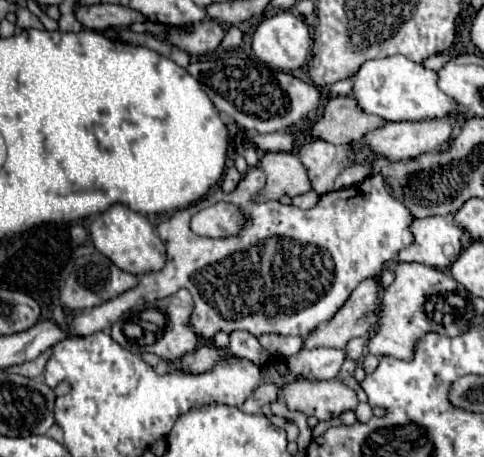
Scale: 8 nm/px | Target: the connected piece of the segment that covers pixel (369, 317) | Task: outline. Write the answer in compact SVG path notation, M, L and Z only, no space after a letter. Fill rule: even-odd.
M366 278L364 282L358 284L358 288L352 292L348 302L338 310L338 314L324 326L312 330L308 338L304 340L304 348L344 348L352 338L366 336L370 330L378 326L378 314L380 314L380 282L376 278Z

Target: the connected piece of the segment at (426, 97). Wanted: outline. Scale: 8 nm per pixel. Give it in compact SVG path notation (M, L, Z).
M390 56L362 64L362 68L354 74L354 98L358 100L358 106L364 112L382 116L390 122L444 118L448 114L462 116L460 104L452 102L452 98L448 98L438 88L436 72L404 56Z

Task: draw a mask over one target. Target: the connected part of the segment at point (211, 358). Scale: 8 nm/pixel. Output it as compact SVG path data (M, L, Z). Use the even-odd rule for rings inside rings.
M200 346L200 348L194 352L194 356L196 356L194 364L188 366L188 368L184 368L186 372L194 372L194 374L202 374L202 372L210 370L210 368L212 368L218 360L222 360L222 358L234 358L232 354L224 354L222 350L210 348L210 346Z

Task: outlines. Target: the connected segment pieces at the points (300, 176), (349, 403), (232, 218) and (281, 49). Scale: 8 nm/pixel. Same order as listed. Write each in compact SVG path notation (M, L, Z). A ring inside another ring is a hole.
M266 152L262 164L266 164L266 186L260 194L262 200L278 200L282 196L300 196L312 190L310 178L300 162L300 158L292 152Z
M340 380L322 382L294 382L282 388L280 398L288 410L300 410L318 420L338 418L342 412L356 410L356 392Z
M218 202L194 214L190 228L198 236L228 238L240 234L240 230L248 224L248 220L250 220L248 214L244 214L236 204Z
M278 12L276 16L266 18L264 22L260 22L256 32L252 34L254 54L262 62L266 62L270 68L282 70L282 72L298 70L300 66L304 66L304 62L310 56L310 46L312 46L312 38L310 38L308 26L302 22L302 18L294 16L292 12Z

